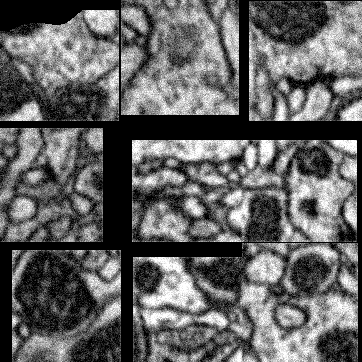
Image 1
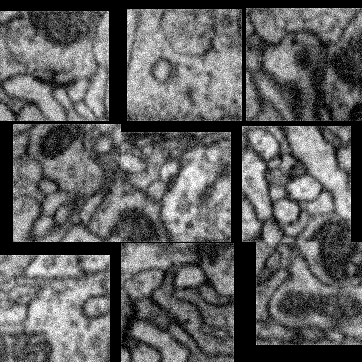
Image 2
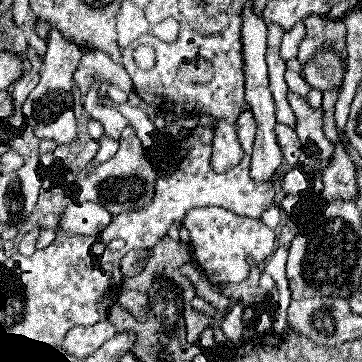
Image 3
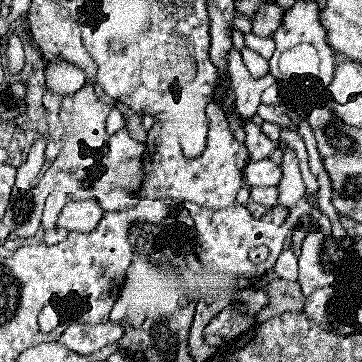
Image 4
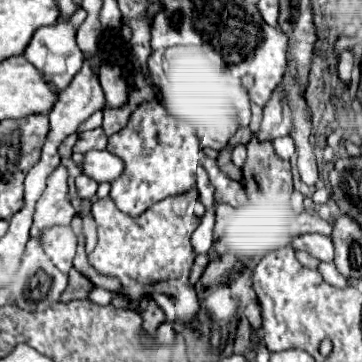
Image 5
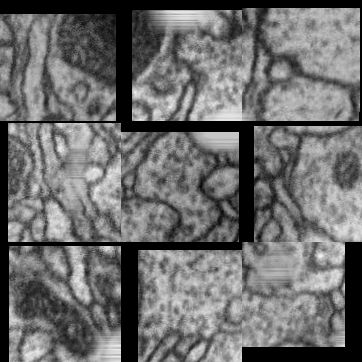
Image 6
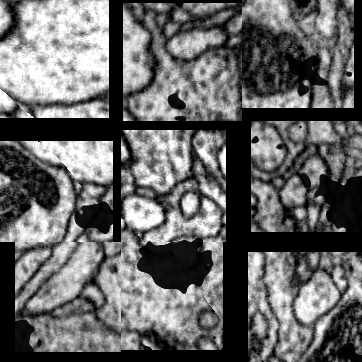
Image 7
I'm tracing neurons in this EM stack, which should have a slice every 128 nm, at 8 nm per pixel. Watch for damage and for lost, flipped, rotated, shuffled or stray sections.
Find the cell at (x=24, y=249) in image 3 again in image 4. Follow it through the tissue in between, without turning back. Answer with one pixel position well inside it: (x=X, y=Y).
(x=57, y=201)

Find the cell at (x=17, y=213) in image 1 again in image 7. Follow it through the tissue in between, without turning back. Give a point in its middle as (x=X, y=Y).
(x=143, y=214)

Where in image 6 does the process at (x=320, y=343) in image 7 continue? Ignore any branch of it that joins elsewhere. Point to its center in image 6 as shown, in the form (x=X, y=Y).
(x=21, y=293)

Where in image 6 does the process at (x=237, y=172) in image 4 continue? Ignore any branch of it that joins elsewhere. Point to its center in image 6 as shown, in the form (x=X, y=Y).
(x=173, y=172)

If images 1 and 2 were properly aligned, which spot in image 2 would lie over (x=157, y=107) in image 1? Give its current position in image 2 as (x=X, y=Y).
(x=221, y=87)

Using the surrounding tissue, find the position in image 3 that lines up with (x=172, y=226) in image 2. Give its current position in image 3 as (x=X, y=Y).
(x=182, y=199)

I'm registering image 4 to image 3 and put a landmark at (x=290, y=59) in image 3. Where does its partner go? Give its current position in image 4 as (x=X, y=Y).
(x=264, y=53)

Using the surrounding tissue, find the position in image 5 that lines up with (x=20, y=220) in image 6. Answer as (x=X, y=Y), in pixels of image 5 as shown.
(x=321, y=237)

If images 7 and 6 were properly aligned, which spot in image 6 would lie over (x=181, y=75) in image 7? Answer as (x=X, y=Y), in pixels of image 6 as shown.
(x=214, y=44)

